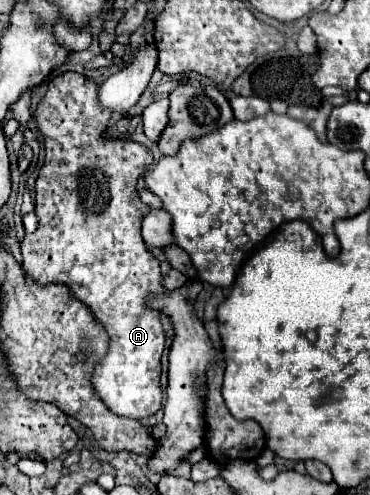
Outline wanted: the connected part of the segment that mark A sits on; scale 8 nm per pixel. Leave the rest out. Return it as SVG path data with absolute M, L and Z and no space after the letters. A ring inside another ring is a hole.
M66 72L48 84L48 92L36 110L36 122L46 146L44 166L36 180L38 230L26 234L22 242L22 266L26 274L40 284L66 284L72 294L90 308L94 320L104 326L110 338L110 350L92 370L92 388L110 412L140 420L154 416L162 406L160 358L166 342L160 314L148 310L144 300L152 292L166 292L166 288L162 286L160 262L144 246L140 236L140 222L150 212L150 206L142 204L138 198L136 182L150 168L152 152L138 142L112 138L108 134L110 116L110 110L98 102L98 84L94 80L76 72Z

